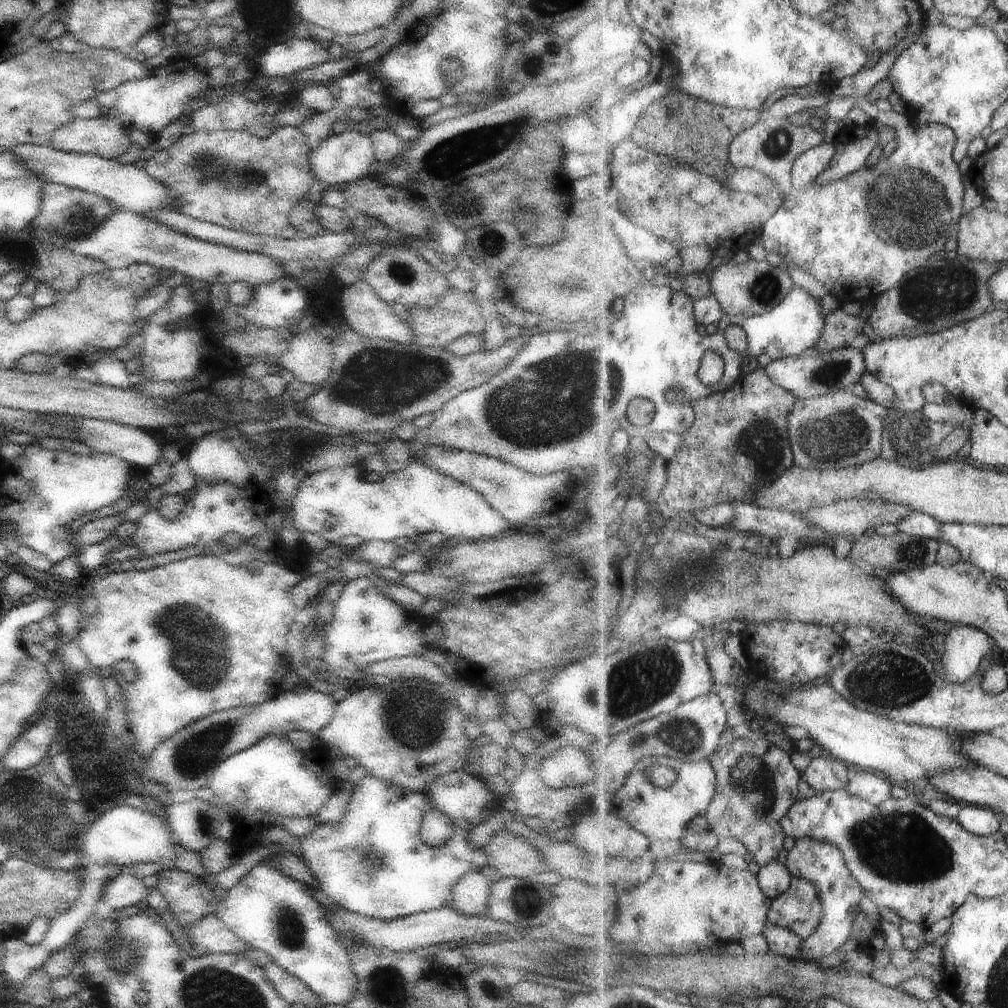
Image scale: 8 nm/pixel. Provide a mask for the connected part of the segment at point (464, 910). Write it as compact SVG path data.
M481 872L465 874L453 888L452 908L462 914L486 915L493 881Z

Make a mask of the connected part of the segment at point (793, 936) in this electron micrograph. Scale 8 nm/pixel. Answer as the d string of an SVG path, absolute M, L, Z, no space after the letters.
M767 923L764 934L768 937L771 952L791 959L807 958L803 952L805 938L782 925Z

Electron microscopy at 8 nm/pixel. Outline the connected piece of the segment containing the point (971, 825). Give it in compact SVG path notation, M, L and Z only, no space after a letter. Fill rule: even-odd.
M967 804L957 819L966 830L977 835L990 836L1000 830L1005 818L993 808Z

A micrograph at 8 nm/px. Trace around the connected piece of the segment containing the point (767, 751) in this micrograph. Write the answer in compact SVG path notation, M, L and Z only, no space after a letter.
M760 736L736 740L710 758L719 777L719 793L704 816L718 836L738 838L761 866L774 862L786 842L783 818L798 802L803 772L794 766L792 756Z

